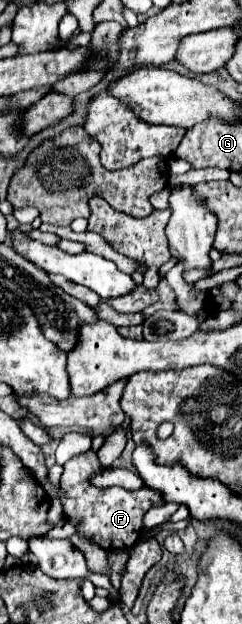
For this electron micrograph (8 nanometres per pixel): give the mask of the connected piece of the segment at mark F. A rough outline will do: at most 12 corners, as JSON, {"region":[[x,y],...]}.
{"region":[[95,452],[63,466],[61,502],[77,536],[127,550],[161,502],[151,488],[97,488]]}

